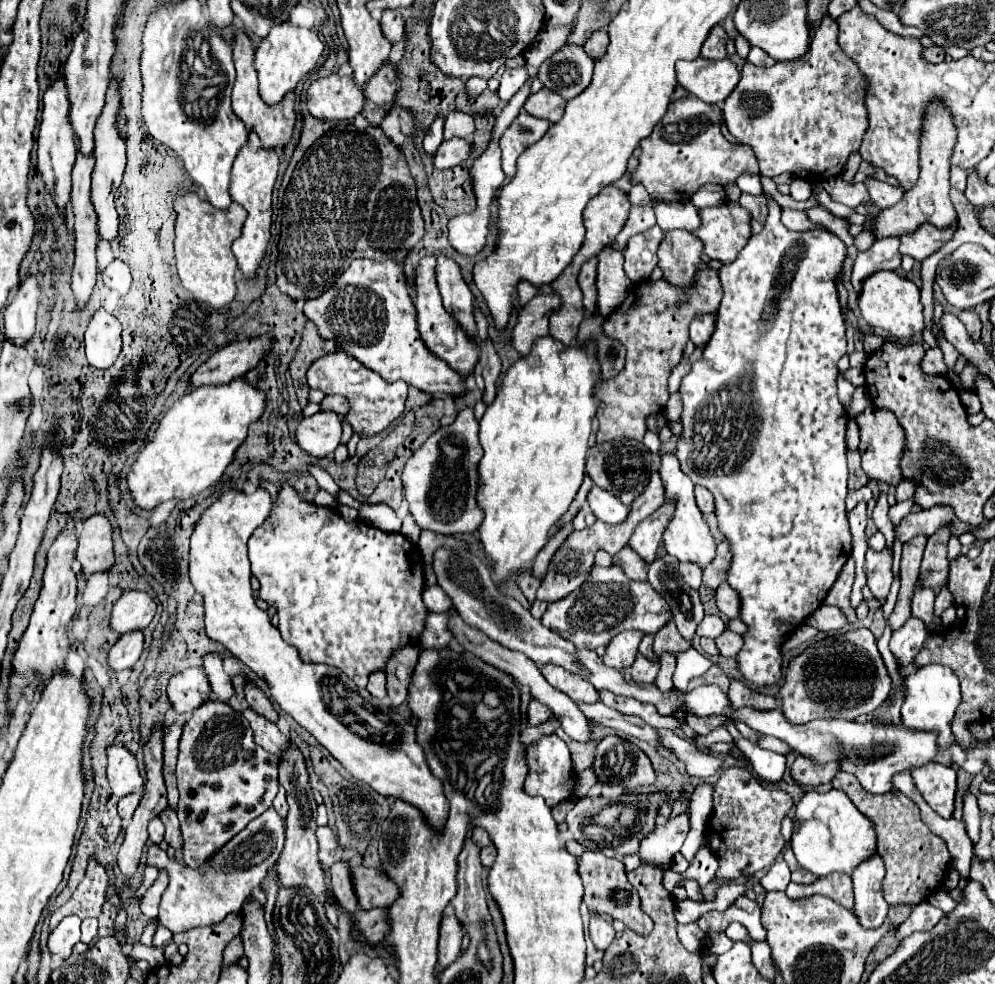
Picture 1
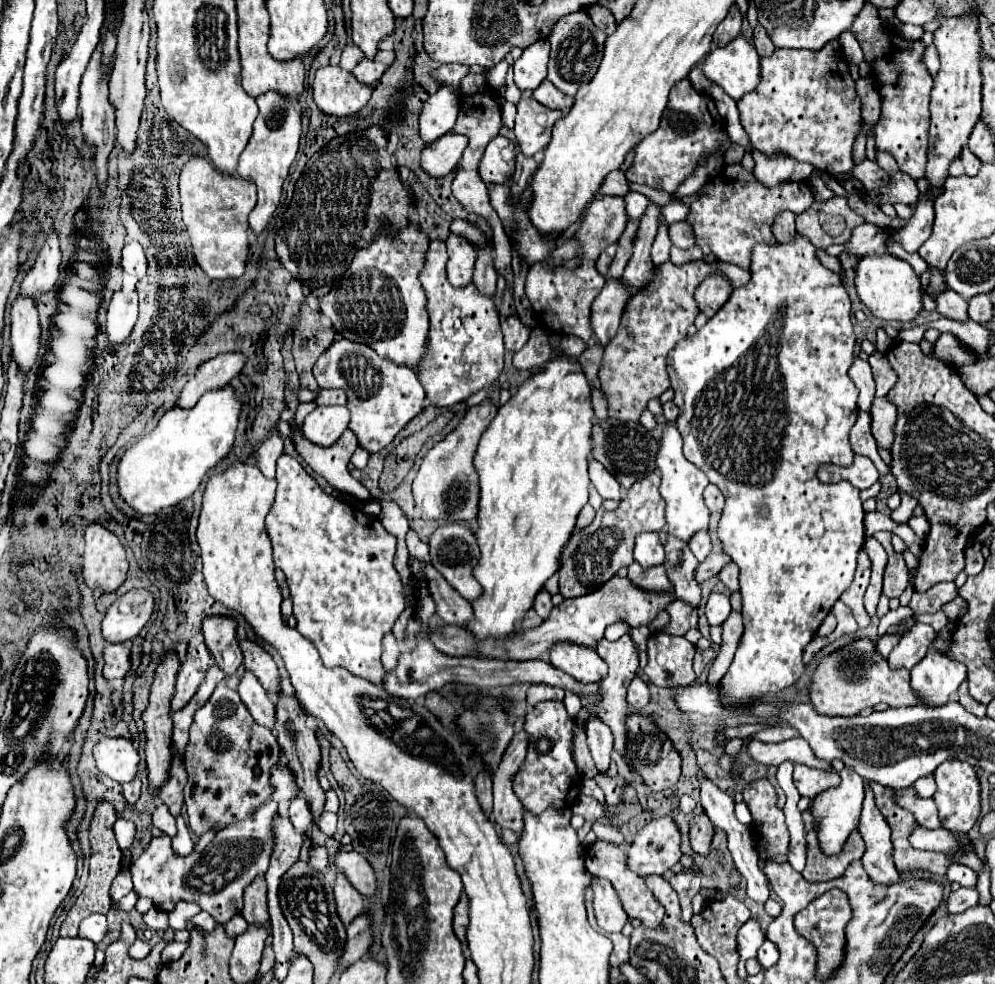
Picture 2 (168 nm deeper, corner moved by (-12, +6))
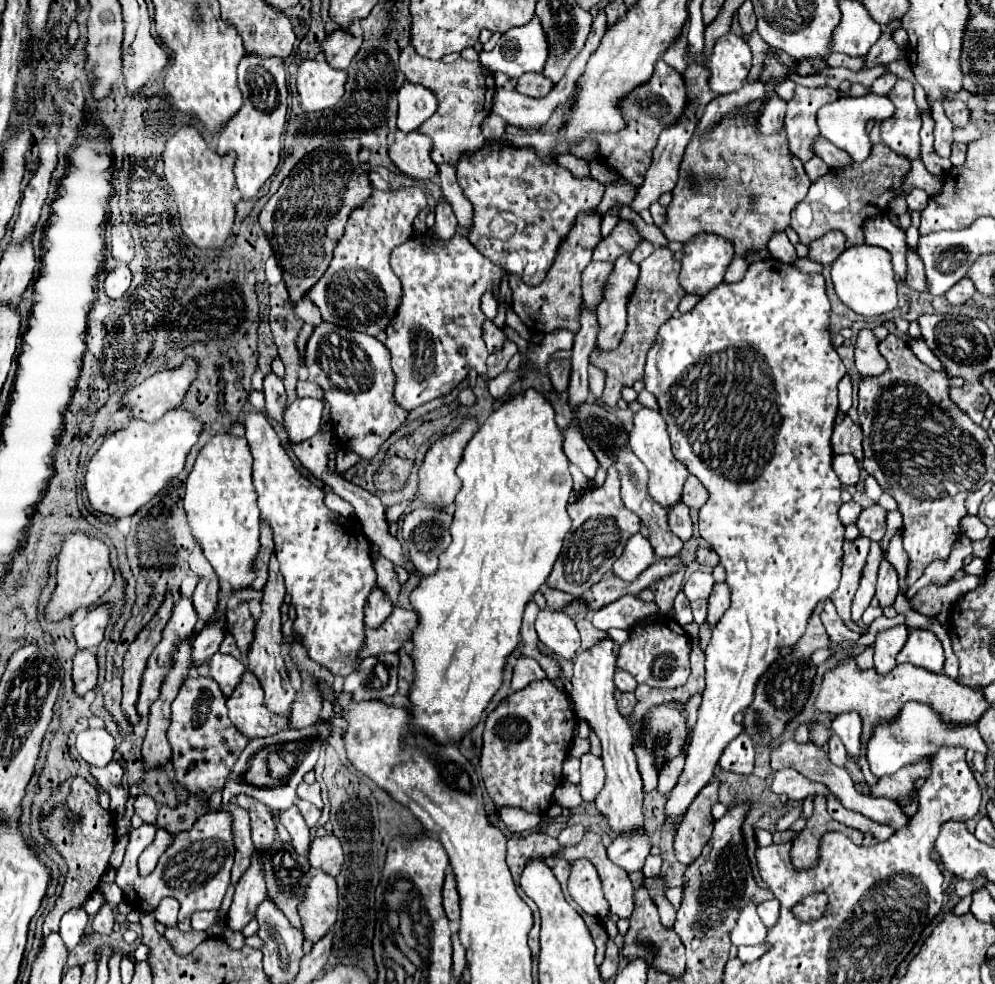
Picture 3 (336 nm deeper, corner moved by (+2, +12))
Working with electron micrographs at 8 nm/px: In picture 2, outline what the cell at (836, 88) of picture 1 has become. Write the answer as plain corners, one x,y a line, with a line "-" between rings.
828,44
818,52
776,50
772,56
762,58
762,82
738,102
738,110
752,146
764,154
784,150
796,160
810,162
818,172
830,176
852,170
852,144
860,130
860,98
856,94
848,64
834,44

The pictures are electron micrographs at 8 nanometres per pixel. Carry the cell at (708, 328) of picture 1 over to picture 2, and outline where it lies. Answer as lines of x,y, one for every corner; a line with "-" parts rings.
716,270
714,274
710,274
710,278
706,278
698,284
698,290
694,292
694,298
696,298
696,304
698,304
700,312
704,312
710,318
730,298
732,290
734,288
730,286
730,280
722,272

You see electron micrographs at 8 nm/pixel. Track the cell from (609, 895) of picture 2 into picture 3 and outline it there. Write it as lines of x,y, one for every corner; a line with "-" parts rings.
578,860
576,864
572,864
568,892
586,914
596,916
598,920
604,920
608,916
610,908
602,892
600,876
588,860

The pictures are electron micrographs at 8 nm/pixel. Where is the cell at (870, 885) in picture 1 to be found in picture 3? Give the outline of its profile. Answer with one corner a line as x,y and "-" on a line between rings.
844,712
844,714
836,716
832,722
832,730
840,736
842,744
846,746
848,758
854,764
858,764
858,758
862,754
862,748
860,748
860,732
862,732
860,716
856,712

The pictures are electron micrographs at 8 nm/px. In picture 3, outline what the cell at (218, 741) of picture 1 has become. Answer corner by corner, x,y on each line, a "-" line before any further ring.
206,676
188,678
182,684
176,700
172,702
168,740
172,746
176,782
186,790
186,794
196,796
202,802
208,802
216,790
224,790
236,760
248,746
248,738
236,730
228,718
224,694
218,684

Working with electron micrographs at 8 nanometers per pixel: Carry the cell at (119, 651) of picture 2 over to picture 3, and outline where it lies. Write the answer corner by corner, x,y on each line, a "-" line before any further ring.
78,650
74,656
74,692
78,696
84,696
86,692
90,692
88,688
94,688
98,682
98,662
96,662
96,654
92,650

